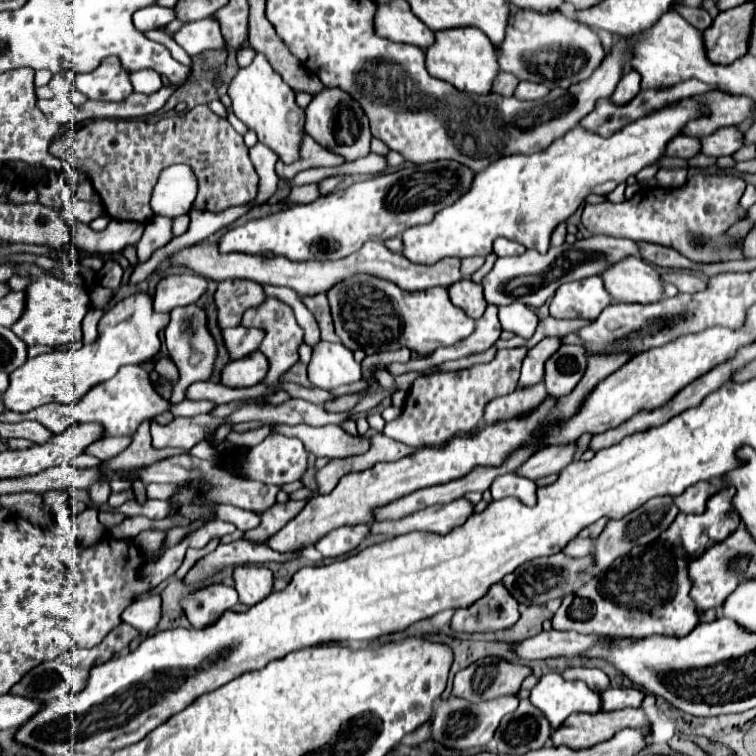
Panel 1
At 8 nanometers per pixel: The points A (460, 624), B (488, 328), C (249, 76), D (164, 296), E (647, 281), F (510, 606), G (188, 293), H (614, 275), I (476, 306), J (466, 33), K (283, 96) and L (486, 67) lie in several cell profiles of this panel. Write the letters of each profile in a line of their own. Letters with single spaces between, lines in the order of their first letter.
A F
B
C K
D G
E H
I
J L

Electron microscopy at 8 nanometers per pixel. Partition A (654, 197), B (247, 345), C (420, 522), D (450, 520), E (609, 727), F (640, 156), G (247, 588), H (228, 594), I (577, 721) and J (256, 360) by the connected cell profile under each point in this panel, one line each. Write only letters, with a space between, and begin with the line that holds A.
A
B
C D
E I
F
G
H
J

